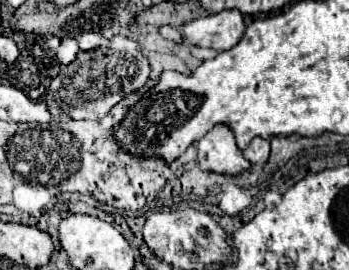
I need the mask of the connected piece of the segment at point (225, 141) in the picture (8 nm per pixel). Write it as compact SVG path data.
M225 125L213 127L203 139L195 143L197 161L203 171L223 173L223 175L239 175L251 167L251 163L243 157L239 147L235 145L235 135Z

